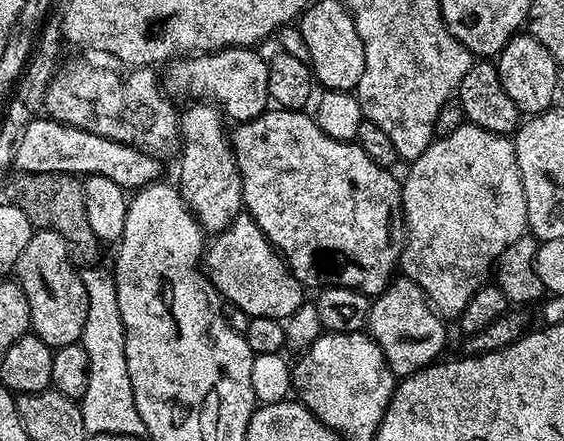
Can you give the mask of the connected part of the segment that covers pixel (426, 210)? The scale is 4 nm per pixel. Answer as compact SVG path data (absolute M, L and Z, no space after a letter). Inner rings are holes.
M466 122L462 124L459 130L455 130L449 136L434 139L422 156L418 160L412 161L408 168L409 173L403 176L401 186L401 209L405 211L405 242L401 249L400 271L403 273L404 279L415 282L424 290L425 297L429 299L429 303L433 305L438 316L442 318L460 317L461 311L467 306L467 302L471 302L471 298L479 289L484 288L490 279L499 254L503 254L503 250L507 250L507 246L511 246L511 242L515 242L515 238L524 236L527 232L527 221L525 219L527 206L525 205L523 182L521 181L521 171L519 170L514 141L508 136L500 136Z

